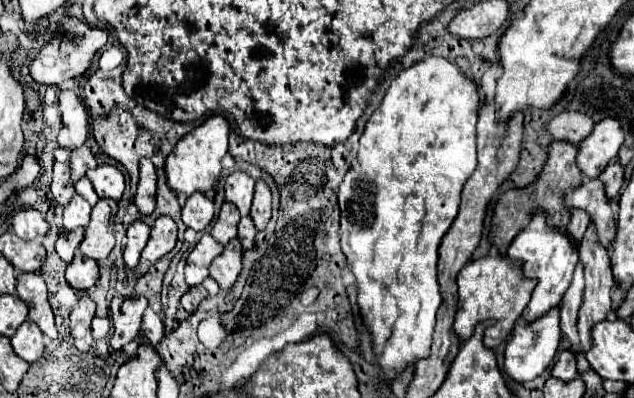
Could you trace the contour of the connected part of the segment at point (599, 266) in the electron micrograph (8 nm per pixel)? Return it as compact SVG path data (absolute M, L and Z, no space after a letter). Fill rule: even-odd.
M589 227L583 235L583 241L579 245L579 259L585 267L585 293L583 293L583 303L579 307L579 319L577 319L577 329L579 329L579 339L581 339L581 353L587 353L591 349L591 329L595 323L603 321L607 313L611 311L611 297L609 291L613 287L613 273L611 273L611 263L609 263L609 253L605 247L599 247L595 243L595 227Z

